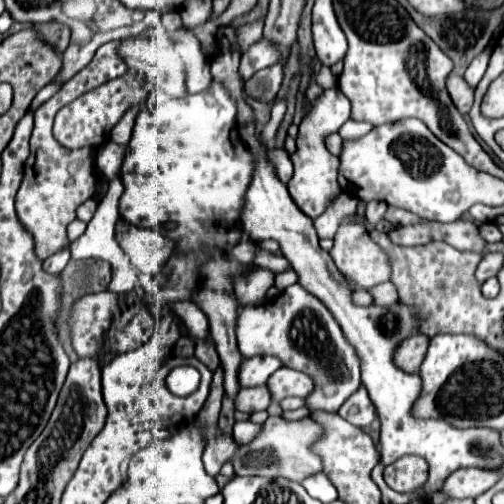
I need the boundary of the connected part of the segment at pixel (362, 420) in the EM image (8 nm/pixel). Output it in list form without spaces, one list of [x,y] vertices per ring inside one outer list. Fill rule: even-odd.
[[[360,387],[338,411],[342,419],[356,427],[368,427],[376,419],[376,407],[372,405],[366,387]]]

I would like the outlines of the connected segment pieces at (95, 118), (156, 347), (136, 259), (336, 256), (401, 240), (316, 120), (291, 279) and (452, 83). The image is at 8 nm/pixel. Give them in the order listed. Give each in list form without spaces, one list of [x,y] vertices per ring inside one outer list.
[[[130,69],[126,75],[104,83],[100,87],[96,87],[94,91],[88,91],[86,95],[80,95],[76,101],[72,101],[70,105],[62,107],[56,113],[54,119],[54,137],[60,145],[64,147],[100,147],[104,141],[108,141],[106,137],[110,135],[110,129],[118,123],[118,119],[124,115],[124,111],[128,107],[132,107],[138,101],[144,101],[147,97],[145,89],[145,77]]]
[[[170,333],[164,335],[164,343],[162,343],[162,337],[154,337],[150,343],[142,345],[142,347],[130,351],[130,353],[122,353],[110,365],[106,365],[102,369],[102,395],[104,395],[106,405],[112,409],[112,407],[118,407],[122,403],[130,403],[138,395],[140,385],[150,379],[150,373],[160,369],[162,349],[164,349],[164,359],[166,359],[166,353],[170,351],[172,343],[174,343],[174,339],[172,339]]]
[[[130,223],[116,227],[116,239],[130,259],[132,267],[148,277],[154,277],[158,269],[170,257],[170,239],[154,229],[140,229]]]
[[[348,215],[340,221],[340,227],[334,235],[334,247],[330,251],[330,257],[334,259],[338,271],[350,281],[354,281],[360,289],[372,289],[378,283],[390,281],[390,261],[386,251],[382,251],[382,247],[378,247],[372,241],[368,231],[356,223],[356,215]]]
[[[428,221],[424,225],[408,225],[390,233],[390,239],[398,245],[422,245],[430,241],[444,241],[458,251],[482,251],[484,239],[478,235],[478,227],[472,221],[438,223]]]
[[[334,87],[334,89],[326,89],[322,95],[316,97],[310,111],[306,113],[306,117],[300,123],[300,133],[296,139],[298,149],[290,157],[294,163],[294,177],[288,181],[288,191],[294,199],[294,203],[310,219],[316,219],[318,215],[322,215],[328,199],[340,191],[340,185],[336,181],[338,157],[334,157],[324,147],[324,137],[330,133],[336,133],[348,119],[350,119],[350,101],[342,95],[342,91],[338,91],[338,87]]]
[[[286,269],[284,273],[276,273],[276,281],[274,281],[274,285],[280,289],[280,291],[284,291],[286,287],[290,287],[290,285],[294,285],[298,279],[296,279],[298,275],[294,273],[294,269]]]
[[[450,75],[446,87],[448,87],[448,93],[450,93],[454,105],[458,107],[458,111],[462,115],[466,115],[470,111],[470,107],[474,105],[474,89],[460,75]]]

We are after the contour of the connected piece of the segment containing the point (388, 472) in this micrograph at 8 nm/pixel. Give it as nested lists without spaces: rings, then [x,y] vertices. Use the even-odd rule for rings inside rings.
[[[406,455],[398,459],[394,465],[388,465],[384,469],[384,481],[394,491],[414,491],[416,487],[424,485],[428,475],[426,461],[422,457]]]

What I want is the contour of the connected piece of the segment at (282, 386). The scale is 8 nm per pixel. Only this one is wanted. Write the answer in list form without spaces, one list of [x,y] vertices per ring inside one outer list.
[[[282,367],[278,369],[272,379],[268,381],[268,389],[272,393],[274,401],[282,401],[284,397],[308,397],[310,391],[314,387],[314,381],[310,379],[310,375],[290,369],[290,367]]]

